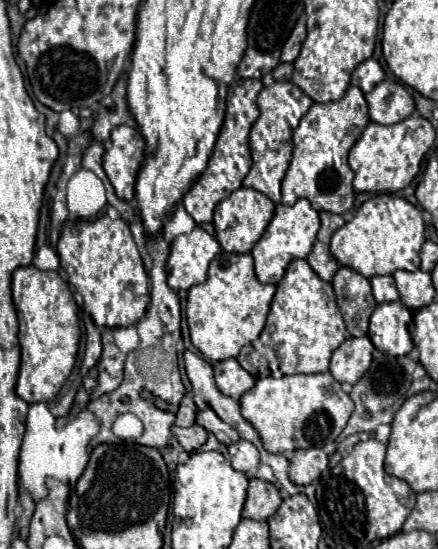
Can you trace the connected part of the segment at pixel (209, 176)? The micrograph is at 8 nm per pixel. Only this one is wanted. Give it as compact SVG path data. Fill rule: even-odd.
M244 79L244 83L234 81L230 85L228 99L226 99L226 119L224 119L222 131L218 135L218 141L214 145L214 153L208 161L208 169L198 177L198 181L184 195L184 201L182 201L184 209L192 215L192 219L198 225L212 221L214 207L220 201L224 201L232 191L240 189L246 173L250 171L252 157L250 157L250 147L248 147L248 133L250 133L252 123L258 119L256 97L258 97L260 89L262 89L262 81L258 81L258 79Z

